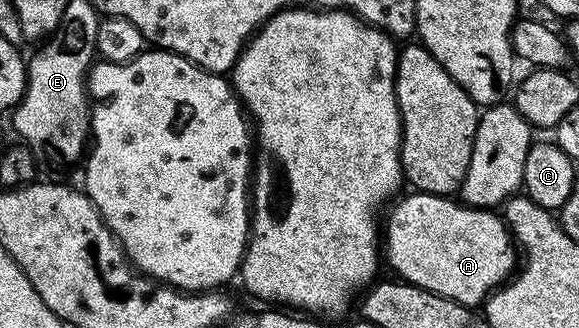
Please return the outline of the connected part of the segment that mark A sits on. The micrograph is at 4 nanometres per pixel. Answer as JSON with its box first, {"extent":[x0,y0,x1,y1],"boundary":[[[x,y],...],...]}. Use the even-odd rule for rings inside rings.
{"extent":[385,191,517,307],"boundary":[[[418,191],[408,192],[408,197],[400,196],[398,200],[390,206],[391,214],[388,215],[387,221],[385,217],[385,261],[395,268],[394,276],[398,280],[406,281],[409,285],[416,285],[421,287],[425,291],[433,291],[437,295],[441,295],[445,299],[453,299],[457,303],[462,305],[469,305],[472,307],[479,307],[486,302],[487,298],[504,284],[512,276],[512,273],[516,270],[517,261],[515,265],[515,249],[517,253],[517,247],[514,238],[511,236],[510,229],[506,225],[506,221],[503,220],[500,214],[497,214],[494,210],[477,209],[475,206],[467,206],[462,202],[453,202],[452,198],[442,194],[434,193],[421,193]]]}

